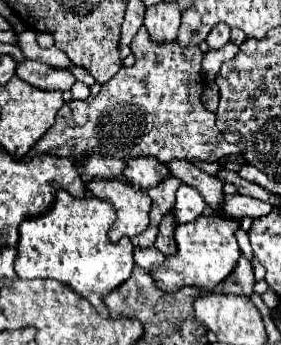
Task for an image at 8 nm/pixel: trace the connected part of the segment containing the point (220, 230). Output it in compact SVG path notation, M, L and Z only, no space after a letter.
M200 216L194 222L180 224L176 228L176 244L178 252L164 260L156 270L152 268L152 278L160 290L174 292L180 286L198 286L204 292L212 292L236 266L242 256L236 244L236 230L240 228L238 220L224 220L222 216Z

